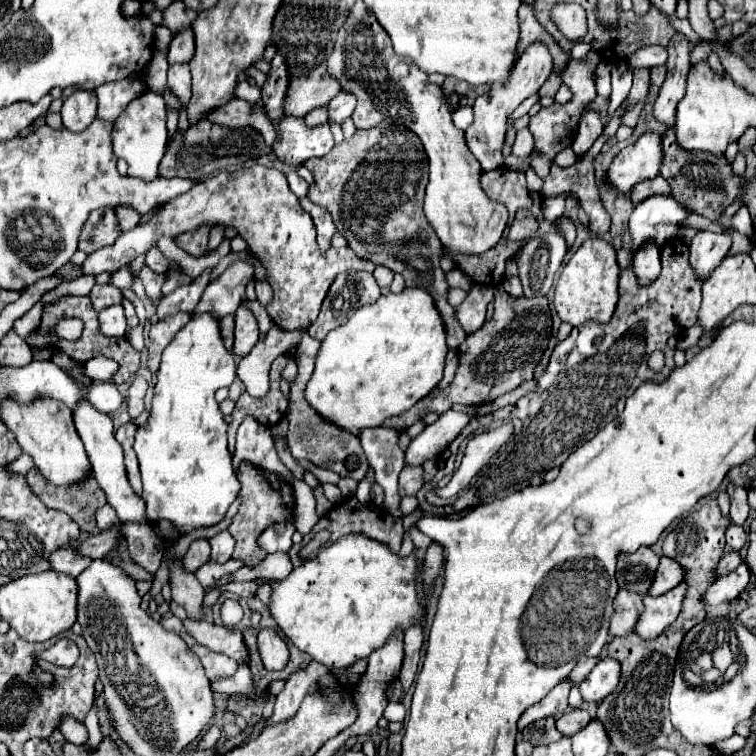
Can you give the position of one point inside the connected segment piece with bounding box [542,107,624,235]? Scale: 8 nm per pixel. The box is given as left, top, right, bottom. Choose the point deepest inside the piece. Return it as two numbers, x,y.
580,179

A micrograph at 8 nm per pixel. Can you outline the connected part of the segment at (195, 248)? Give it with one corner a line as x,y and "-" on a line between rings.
200,227
200,231
184,233
184,235
180,235
180,239
176,239
176,245
182,247
186,253
198,257
198,255
202,255
202,251
206,249
208,231
210,231
210,227

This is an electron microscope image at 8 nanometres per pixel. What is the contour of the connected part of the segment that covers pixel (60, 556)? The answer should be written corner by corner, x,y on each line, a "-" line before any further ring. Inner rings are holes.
73,547
62,548
55,551
48,558
51,567
58,571
77,577
88,565
91,563
91,559
88,557
82,557
76,554

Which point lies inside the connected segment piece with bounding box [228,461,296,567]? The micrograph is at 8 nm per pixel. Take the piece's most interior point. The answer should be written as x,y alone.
266,498

